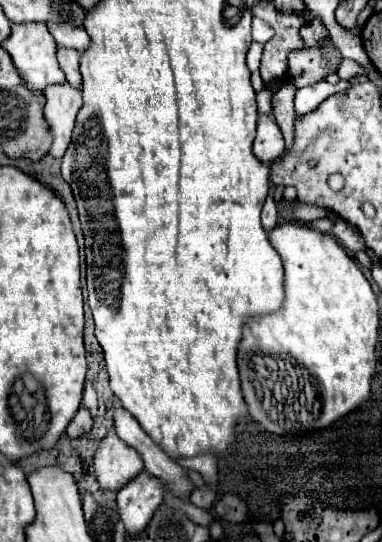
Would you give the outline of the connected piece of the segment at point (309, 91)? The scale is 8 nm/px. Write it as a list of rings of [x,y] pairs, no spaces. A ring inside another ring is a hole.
[[[328,81],[324,83],[316,83],[316,85],[308,85],[302,89],[296,89],[296,115],[306,115],[310,111],[314,111],[314,107],[318,107],[324,99],[328,99],[330,95],[338,93],[338,91],[346,91],[350,87],[350,83],[340,81],[338,85],[330,85]]]

